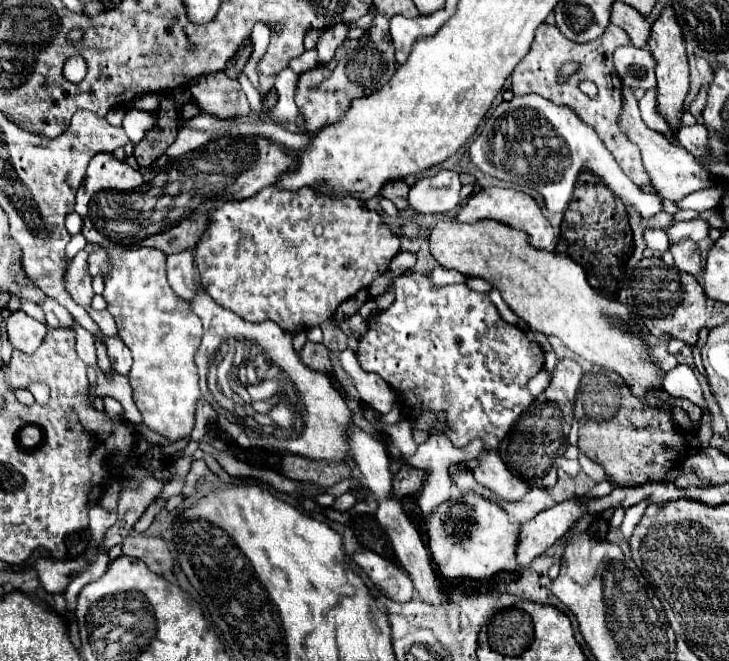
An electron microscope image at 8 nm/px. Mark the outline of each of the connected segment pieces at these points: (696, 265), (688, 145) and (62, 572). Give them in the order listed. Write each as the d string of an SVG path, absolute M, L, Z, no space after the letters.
M680 241L678 245L670 245L670 253L674 255L676 267L680 273L688 273L692 277L702 275L702 259L700 259L700 249L694 241Z
M692 125L692 127L682 127L682 129L676 129L676 139L678 143L688 151L692 153L694 157L702 157L702 153L706 153L706 127L704 125Z
M38 559L34 563L38 579L48 593L64 593L70 573L78 569L78 559L72 561L54 561L54 559Z

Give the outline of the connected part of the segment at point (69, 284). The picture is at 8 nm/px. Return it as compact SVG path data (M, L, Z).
M84 251L84 259L72 259L66 273L64 273L64 287L72 295L72 299L82 305L84 309L90 309L94 291L92 291L92 277L86 269L88 253Z

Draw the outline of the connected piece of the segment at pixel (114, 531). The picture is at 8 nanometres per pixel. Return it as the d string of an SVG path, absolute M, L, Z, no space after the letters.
M144 479L136 489L124 489L120 493L118 501L118 521L110 527L110 533L106 533L106 549L120 545L124 537L130 535L134 523L142 517L146 507L158 497L164 486L170 483L158 479Z

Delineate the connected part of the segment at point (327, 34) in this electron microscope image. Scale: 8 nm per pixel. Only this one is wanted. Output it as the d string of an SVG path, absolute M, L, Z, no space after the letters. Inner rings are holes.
M334 25L334 27L326 29L318 41L318 47L316 47L318 63L320 65L330 63L334 59L336 49L346 41L346 37L348 37L348 25Z

